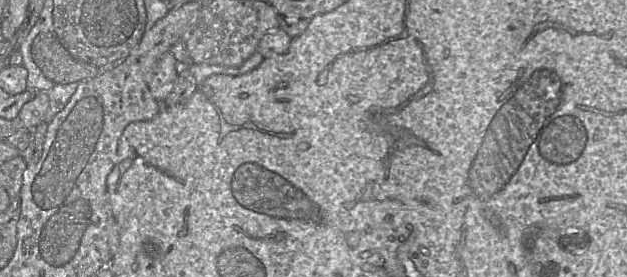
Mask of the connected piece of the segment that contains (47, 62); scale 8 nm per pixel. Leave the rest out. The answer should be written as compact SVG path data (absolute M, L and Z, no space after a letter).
M54 31L35 36L32 54L36 69L55 85L79 82L99 74L97 67L73 58Z

